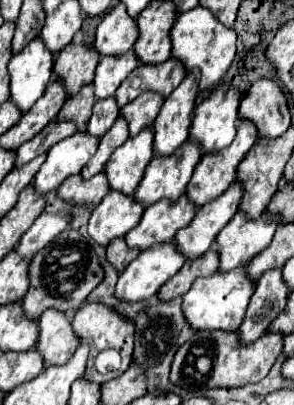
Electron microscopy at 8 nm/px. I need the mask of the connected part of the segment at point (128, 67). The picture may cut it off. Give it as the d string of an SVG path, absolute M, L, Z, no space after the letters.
M125 52L125 56L103 56L95 70L95 100L105 100L115 94L121 82L135 70L137 66L135 52Z

